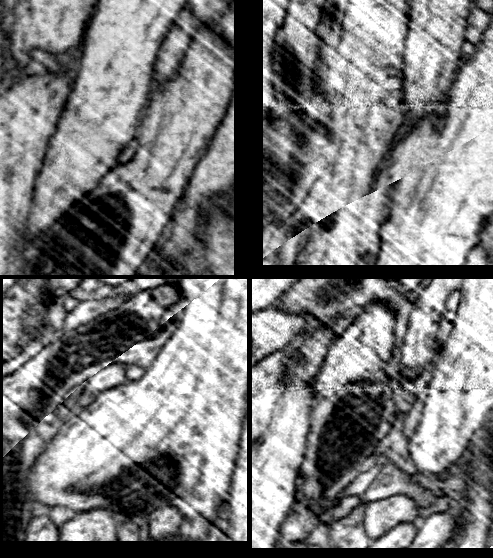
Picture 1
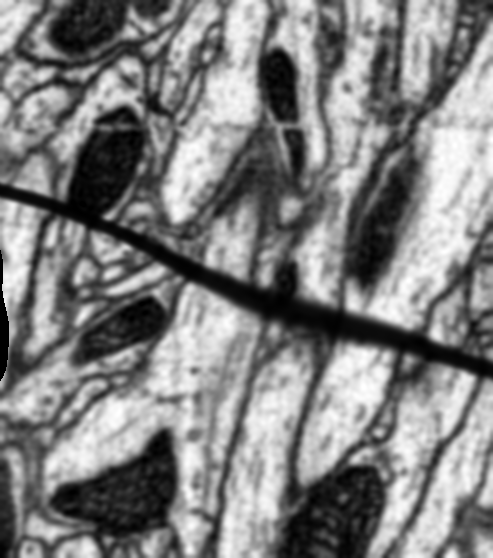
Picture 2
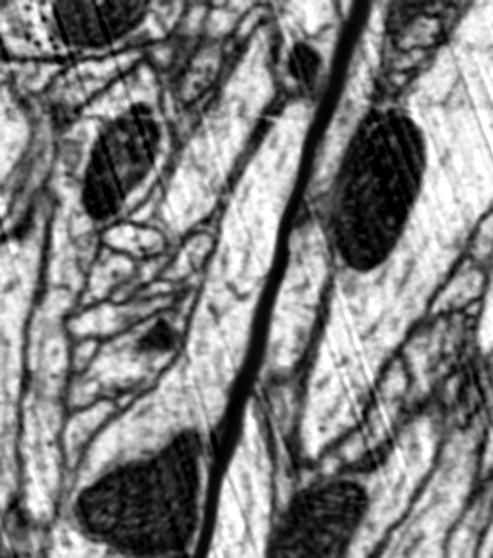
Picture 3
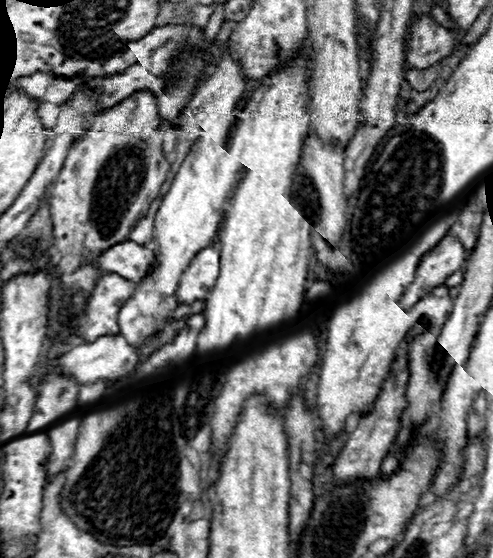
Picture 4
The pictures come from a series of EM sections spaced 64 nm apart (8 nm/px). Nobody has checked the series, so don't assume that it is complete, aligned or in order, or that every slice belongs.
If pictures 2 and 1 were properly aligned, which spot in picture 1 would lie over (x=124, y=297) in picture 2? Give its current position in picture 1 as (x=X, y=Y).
(x=108, y=306)

